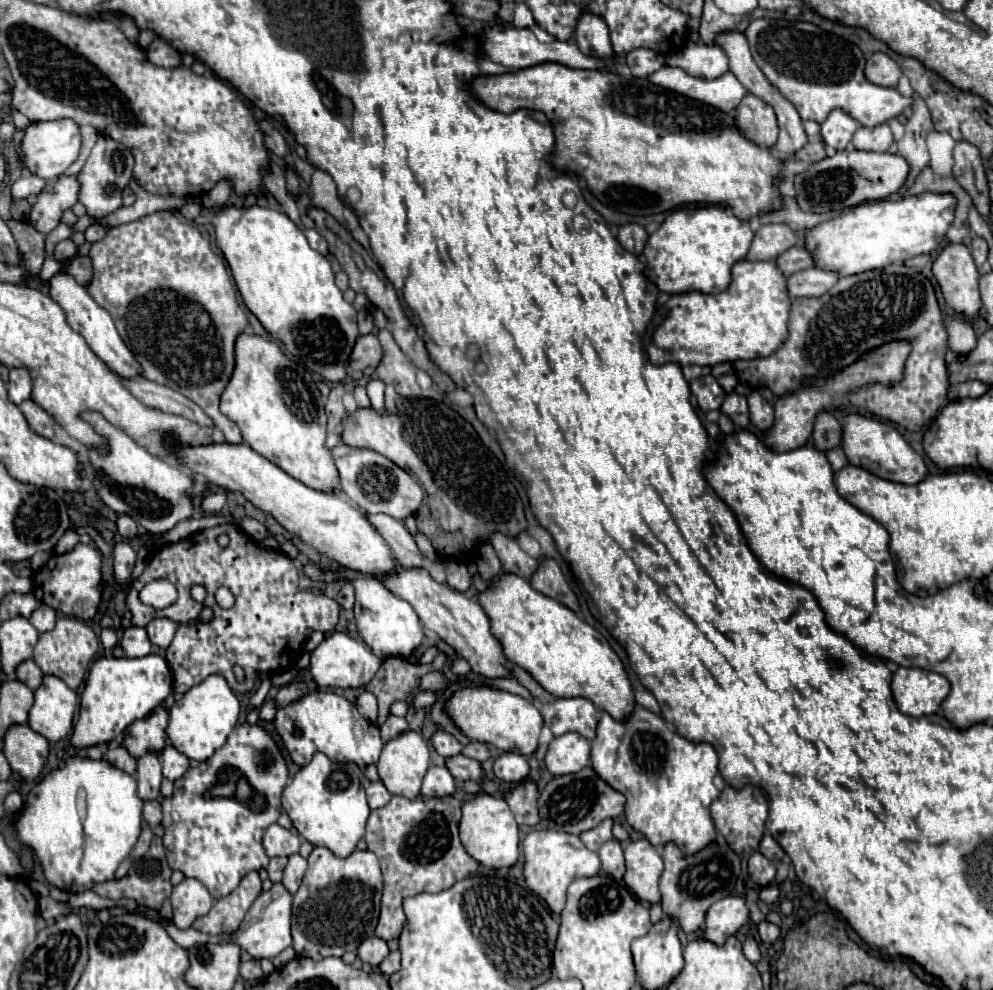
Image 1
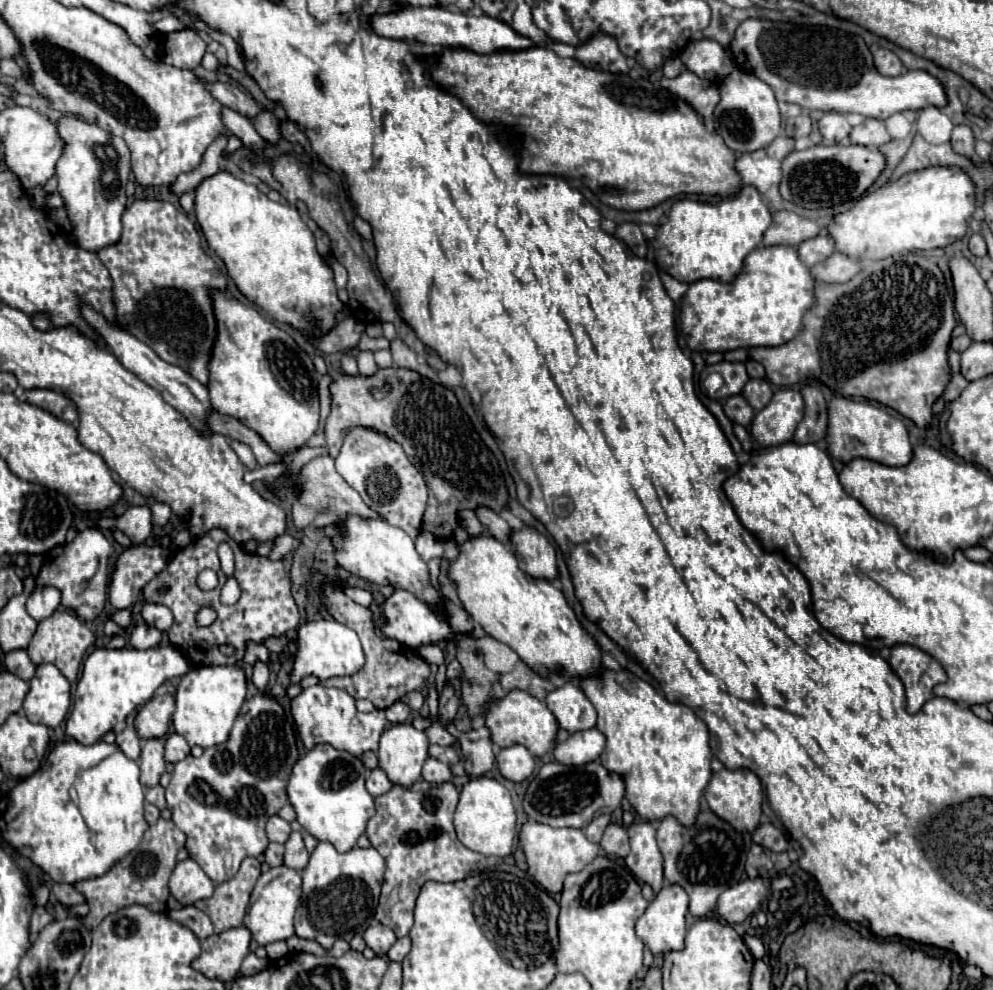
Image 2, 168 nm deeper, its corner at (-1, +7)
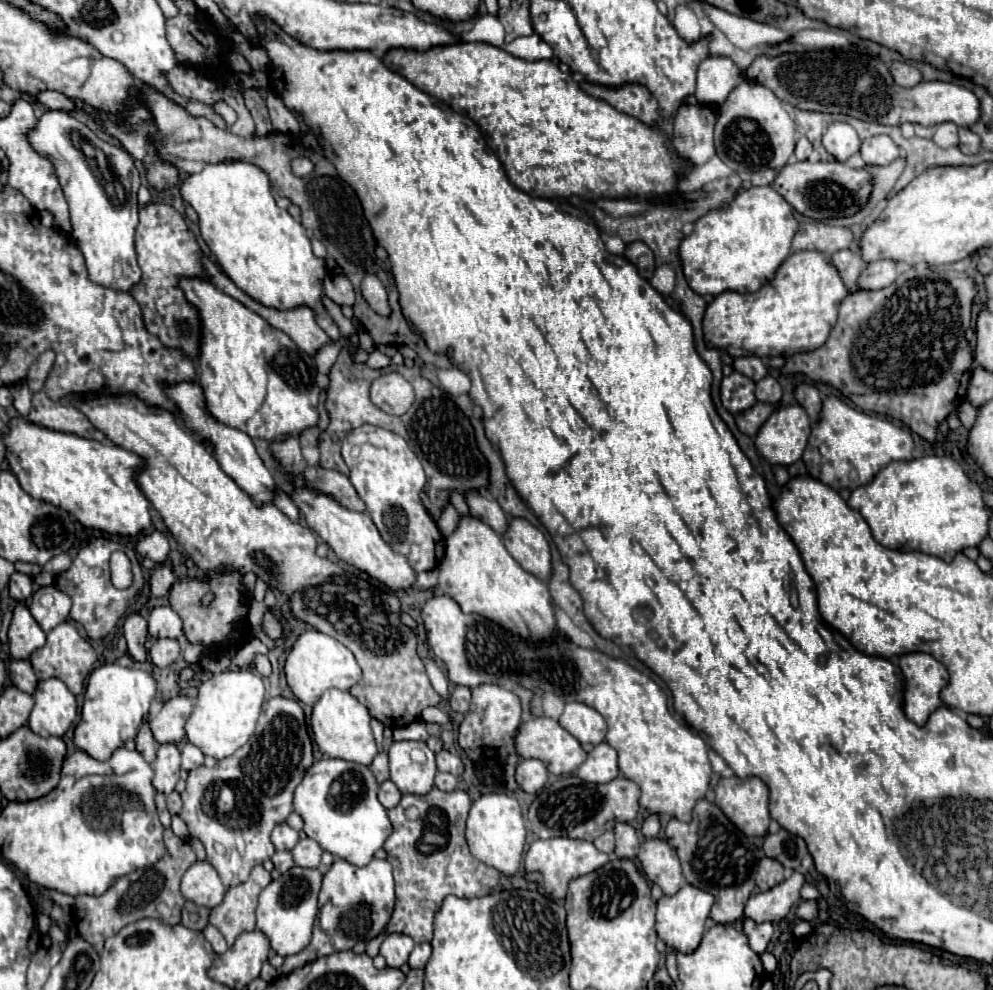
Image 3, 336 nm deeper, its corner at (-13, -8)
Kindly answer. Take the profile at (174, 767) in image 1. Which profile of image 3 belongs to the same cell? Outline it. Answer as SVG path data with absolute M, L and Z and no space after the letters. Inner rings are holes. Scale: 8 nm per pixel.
M186 742L186 744L182 746L182 768L184 768L184 770L192 770L192 768L198 768L202 762L204 762L202 750L196 748L194 744Z

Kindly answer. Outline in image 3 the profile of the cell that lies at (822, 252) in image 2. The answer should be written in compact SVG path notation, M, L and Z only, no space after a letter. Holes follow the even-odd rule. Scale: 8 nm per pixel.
M842 250L842 252L832 254L832 262L838 268L838 272L840 272L846 288L850 292L854 292L858 288L858 278L860 278L860 274L866 268L866 262L862 260L862 256L856 254L856 252L852 252L852 250Z

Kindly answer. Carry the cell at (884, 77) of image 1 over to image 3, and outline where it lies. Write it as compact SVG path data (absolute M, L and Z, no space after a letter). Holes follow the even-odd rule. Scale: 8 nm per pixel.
M892 62L890 72L898 86L914 86L914 84L922 82L922 72L906 62Z

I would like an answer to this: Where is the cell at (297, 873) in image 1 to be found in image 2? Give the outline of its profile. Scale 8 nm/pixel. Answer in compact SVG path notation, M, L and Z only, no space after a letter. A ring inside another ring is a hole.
M292 831L290 839L286 841L286 855L284 855L284 865L294 869L294 871L302 871L308 863L308 851L304 847L302 835L298 831Z

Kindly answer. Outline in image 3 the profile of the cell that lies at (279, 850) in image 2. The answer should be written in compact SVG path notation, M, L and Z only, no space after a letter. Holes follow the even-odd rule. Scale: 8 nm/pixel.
M278 850L274 856L272 856L272 862L274 862L274 868L278 870L278 872L288 872L292 866L294 866L294 860L292 860L292 854L290 852L282 852L282 850Z

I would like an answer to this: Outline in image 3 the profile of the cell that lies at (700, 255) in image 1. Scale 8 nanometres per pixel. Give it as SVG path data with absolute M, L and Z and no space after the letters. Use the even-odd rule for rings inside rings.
M748 188L730 206L710 210L696 222L696 228L680 244L680 258L688 286L698 294L718 296L726 290L756 292L768 284L780 264L790 256L798 220L792 206L772 188Z

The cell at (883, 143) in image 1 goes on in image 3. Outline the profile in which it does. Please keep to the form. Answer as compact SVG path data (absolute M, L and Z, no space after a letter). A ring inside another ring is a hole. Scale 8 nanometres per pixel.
M872 136L866 138L862 142L860 148L860 156L866 164L874 164L874 166L886 166L890 162L894 162L900 156L900 148L894 144L894 140L890 136Z

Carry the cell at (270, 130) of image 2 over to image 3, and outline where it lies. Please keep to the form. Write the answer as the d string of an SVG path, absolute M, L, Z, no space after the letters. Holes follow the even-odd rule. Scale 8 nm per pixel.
M220 100L220 102L214 102L212 108L214 108L214 112L216 112L224 122L226 122L228 128L236 122L236 112L234 112L226 102L222 102L222 100Z

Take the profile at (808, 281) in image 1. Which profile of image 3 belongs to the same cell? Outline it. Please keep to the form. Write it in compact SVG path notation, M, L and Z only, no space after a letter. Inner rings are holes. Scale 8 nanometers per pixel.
M876 260L870 262L868 268L862 272L858 284L862 290L880 290L898 278L898 262L894 260Z

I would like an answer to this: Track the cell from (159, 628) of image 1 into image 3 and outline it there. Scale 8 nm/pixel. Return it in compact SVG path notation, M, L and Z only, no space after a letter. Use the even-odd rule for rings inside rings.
M156 606L148 616L150 638L178 638L182 634L182 618L170 606Z

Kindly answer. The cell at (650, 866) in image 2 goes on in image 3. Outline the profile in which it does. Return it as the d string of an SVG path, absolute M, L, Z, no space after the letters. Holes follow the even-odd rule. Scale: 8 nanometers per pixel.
M662 838L644 840L638 852L638 862L646 878L658 884L664 894L676 894L686 884L674 848Z

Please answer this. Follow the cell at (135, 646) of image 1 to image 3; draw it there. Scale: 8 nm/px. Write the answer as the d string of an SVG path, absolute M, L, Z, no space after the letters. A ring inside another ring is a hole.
M156 640L150 648L150 658L158 668L168 668L176 662L180 654L178 640Z

